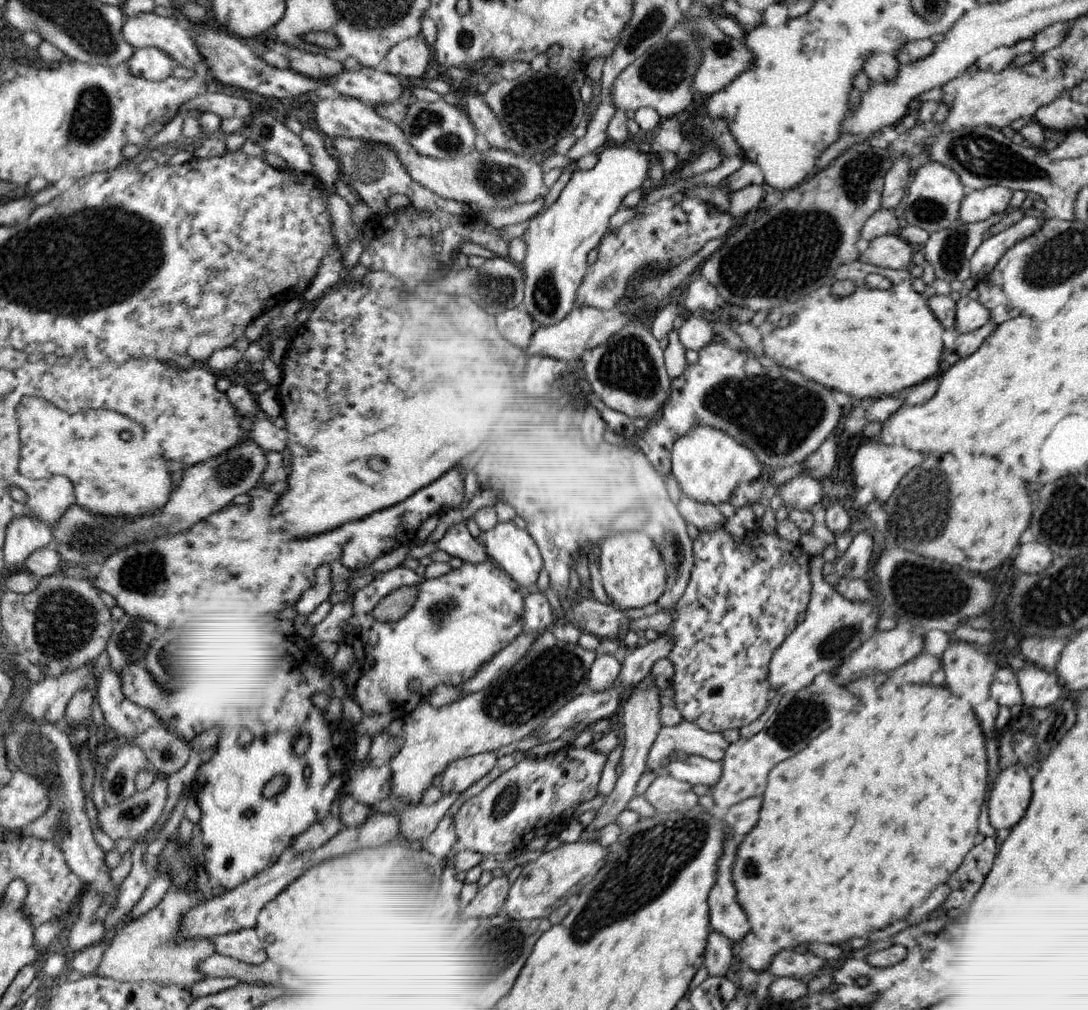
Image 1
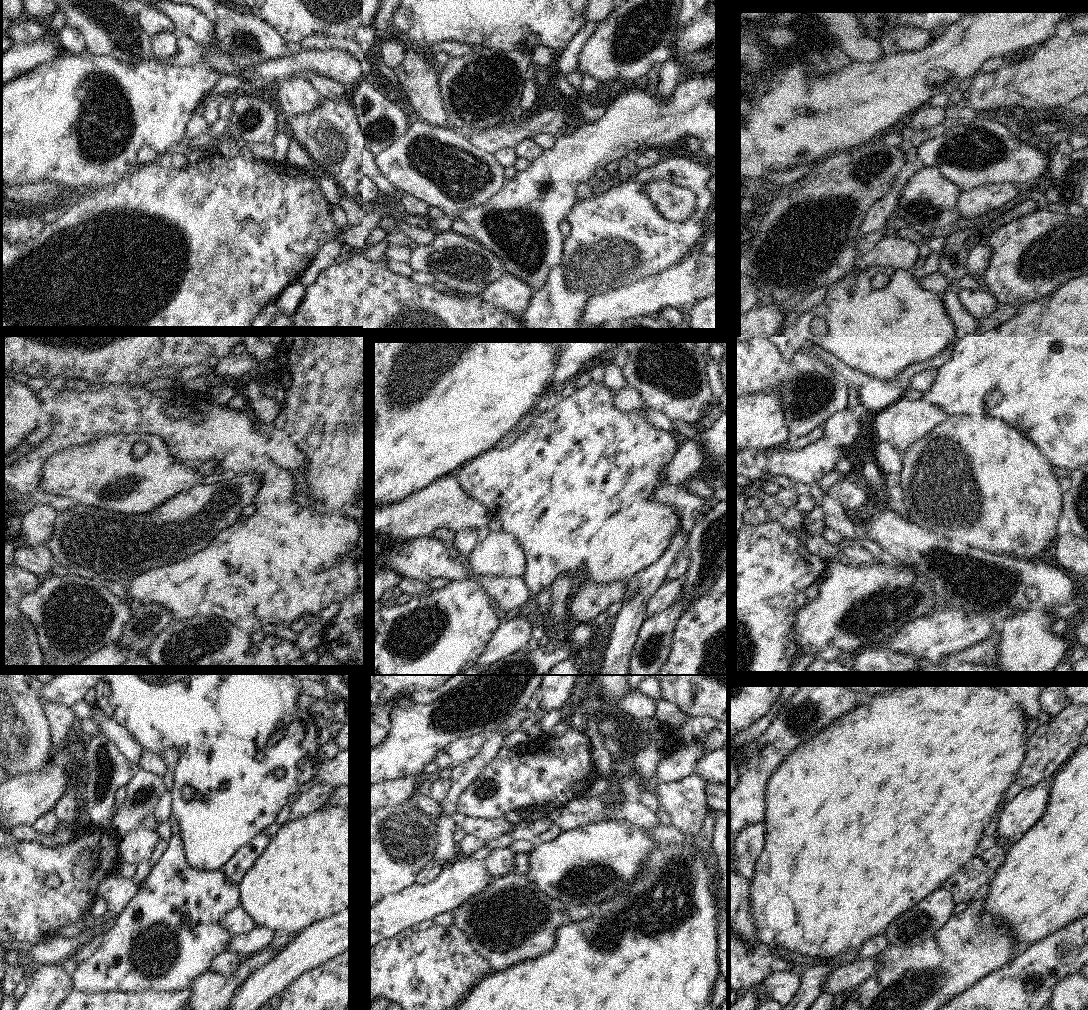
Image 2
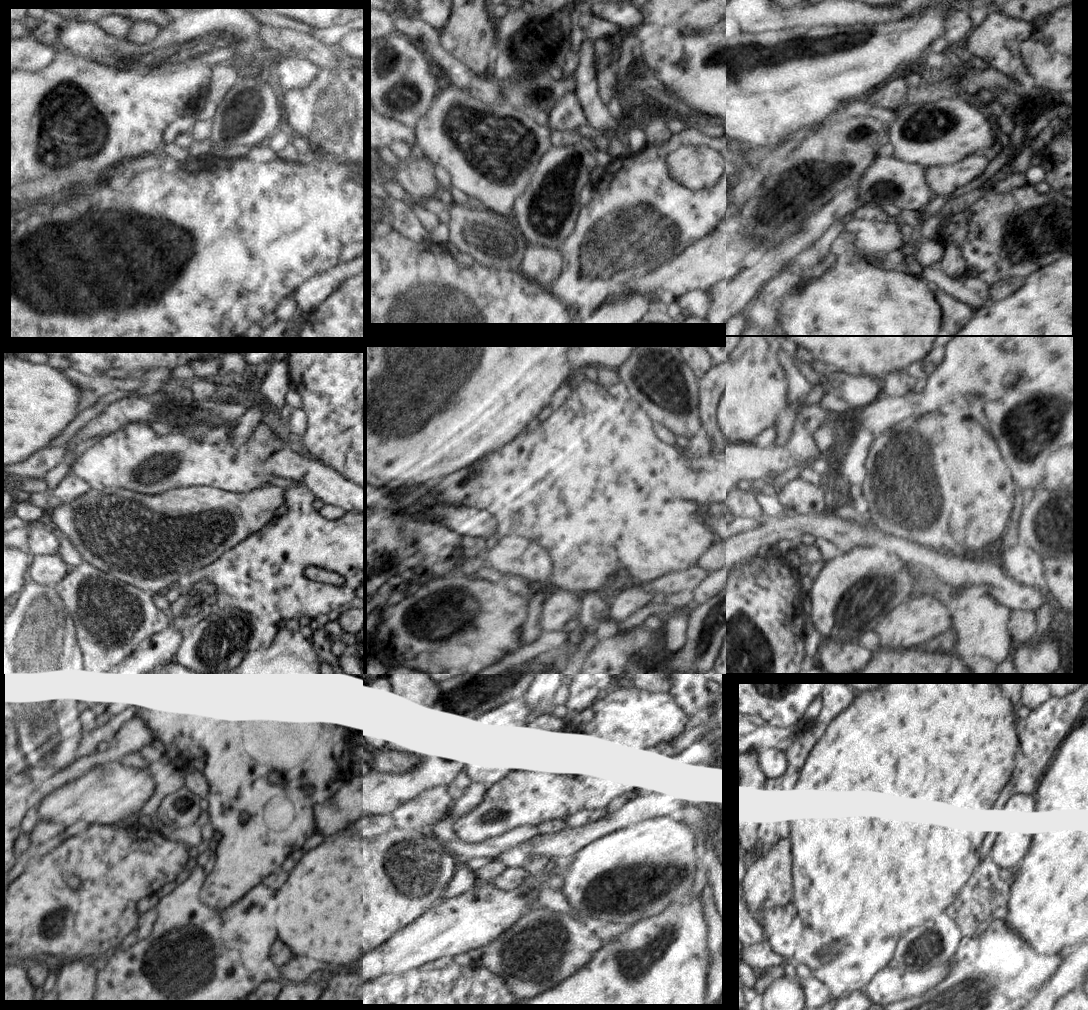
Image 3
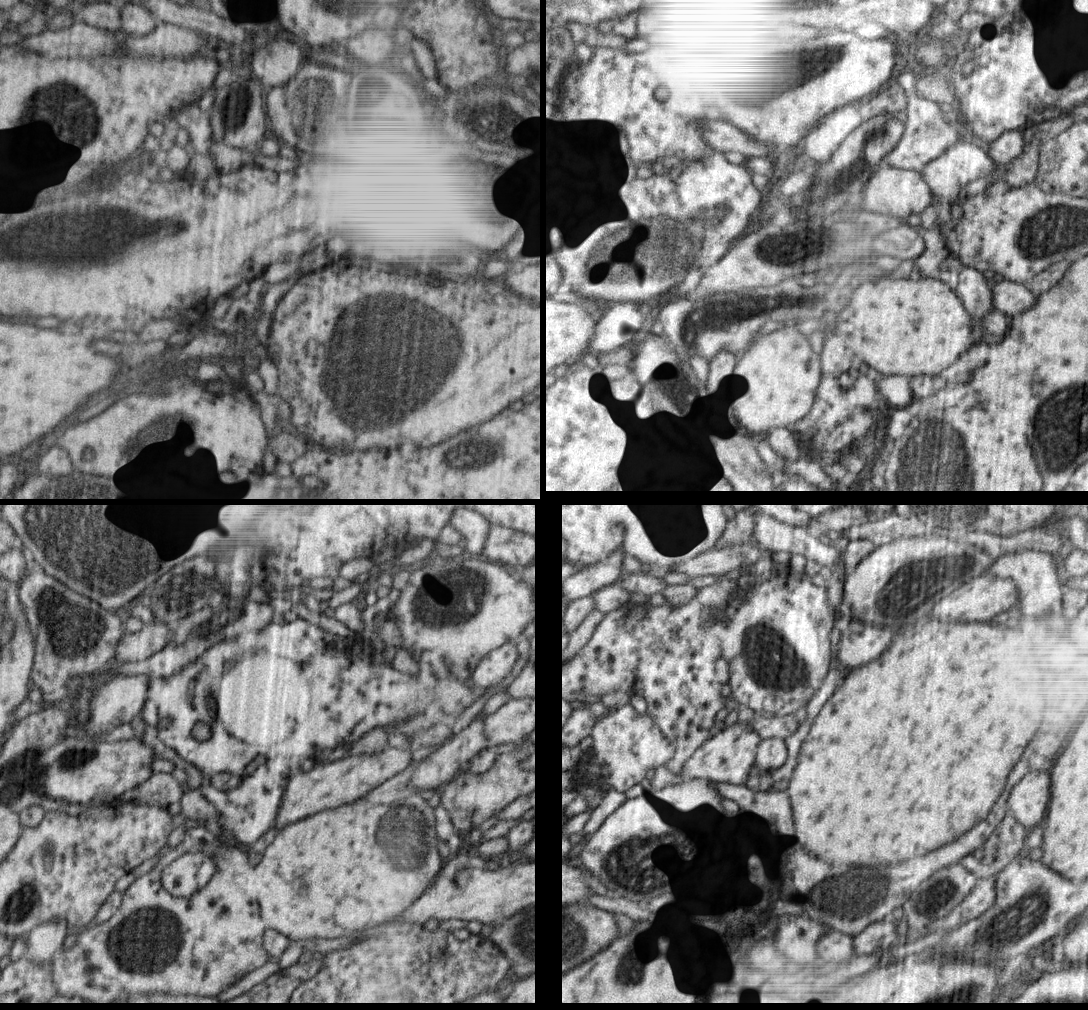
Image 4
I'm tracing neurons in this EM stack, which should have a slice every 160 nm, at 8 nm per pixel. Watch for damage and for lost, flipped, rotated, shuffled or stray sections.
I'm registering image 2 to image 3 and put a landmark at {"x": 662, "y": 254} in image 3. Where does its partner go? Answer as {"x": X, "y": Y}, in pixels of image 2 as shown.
{"x": 650, "y": 271}

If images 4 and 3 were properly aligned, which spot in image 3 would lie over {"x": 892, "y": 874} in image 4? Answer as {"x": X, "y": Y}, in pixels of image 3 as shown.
{"x": 885, "y": 923}

